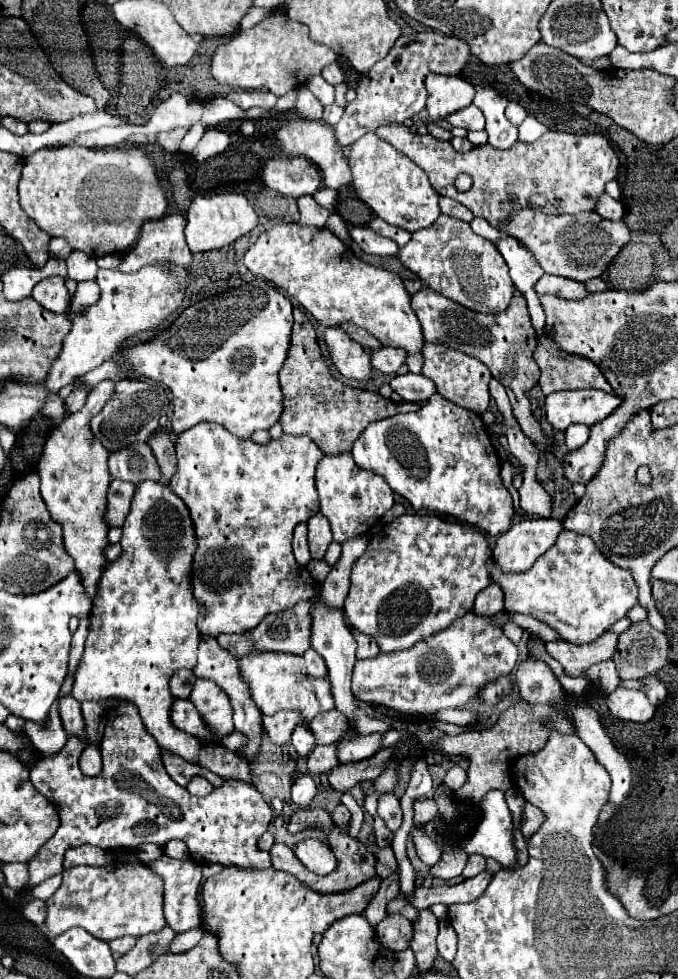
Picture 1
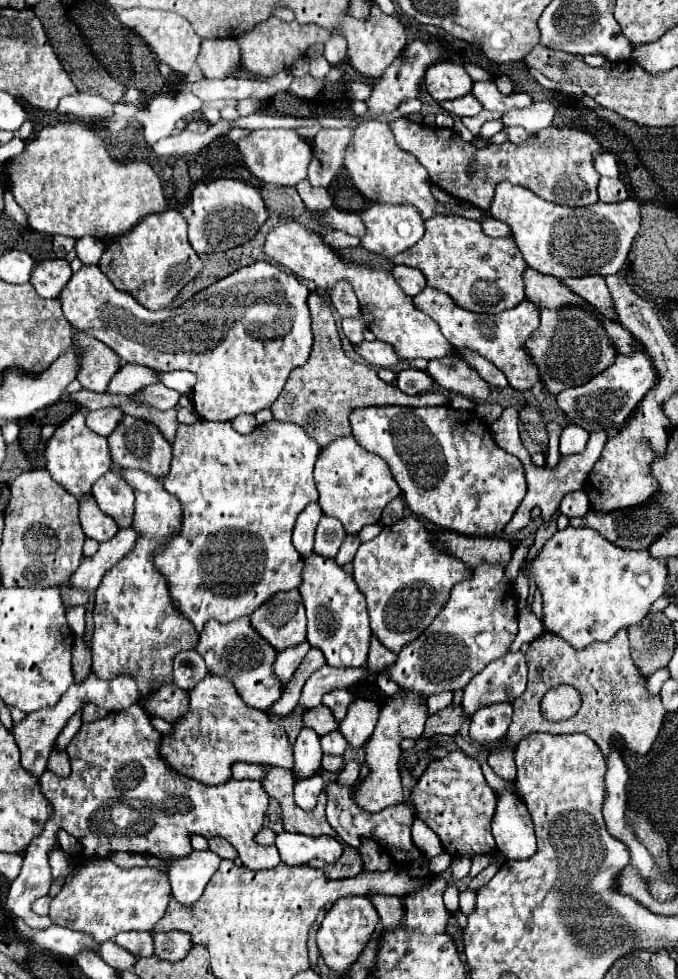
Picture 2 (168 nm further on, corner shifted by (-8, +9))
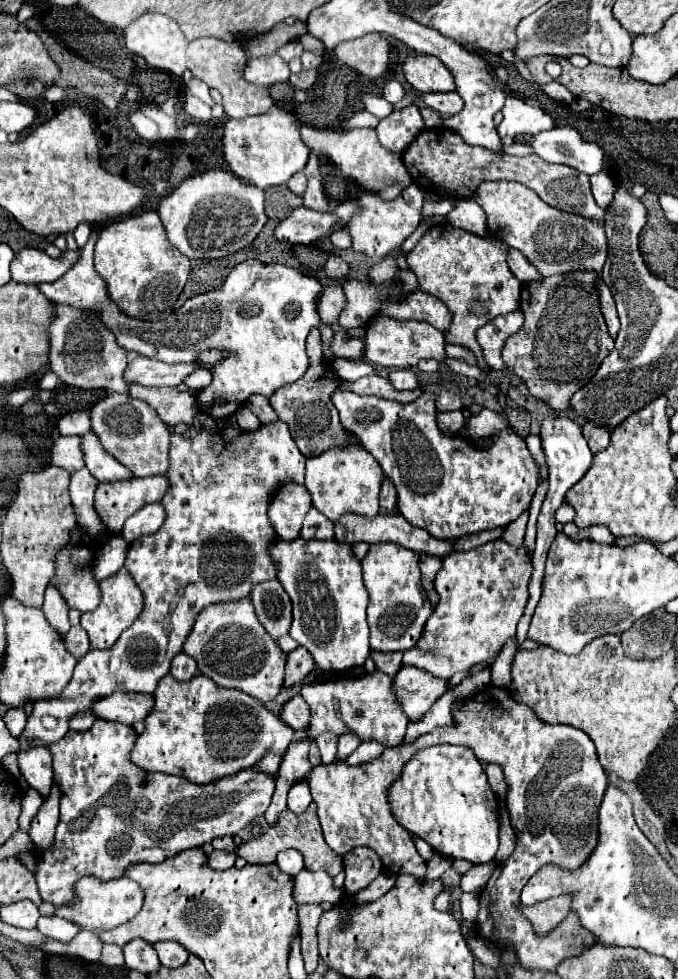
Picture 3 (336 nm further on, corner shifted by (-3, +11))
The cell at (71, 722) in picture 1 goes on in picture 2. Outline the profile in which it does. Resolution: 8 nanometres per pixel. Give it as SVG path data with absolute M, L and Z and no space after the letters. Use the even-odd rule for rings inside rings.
M75 638L75 644L73 644L73 676L75 676L75 684L81 684L89 672L91 672L91 652L87 650L83 638Z

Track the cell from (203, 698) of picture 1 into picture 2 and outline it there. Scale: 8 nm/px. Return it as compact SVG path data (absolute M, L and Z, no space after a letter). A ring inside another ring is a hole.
M207 674L189 696L187 716L173 724L173 734L165 736L161 744L161 756L177 772L203 784L223 784L231 778L229 770L235 762L294 769L293 752L285 730L271 722L265 712L249 708L227 678Z

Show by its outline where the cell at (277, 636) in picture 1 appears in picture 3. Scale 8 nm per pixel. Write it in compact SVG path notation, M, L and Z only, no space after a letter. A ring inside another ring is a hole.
M266 580L250 592L250 598L256 608L256 616L264 630L276 640L282 634L288 634L292 606L286 590L278 580Z

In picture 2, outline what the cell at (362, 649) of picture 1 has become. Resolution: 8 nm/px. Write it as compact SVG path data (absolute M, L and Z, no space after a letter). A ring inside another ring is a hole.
M375 636L371 638L371 648L369 648L369 662L371 668L387 668L387 664L391 664L391 660L395 660L395 652L391 652L389 648L385 648Z

